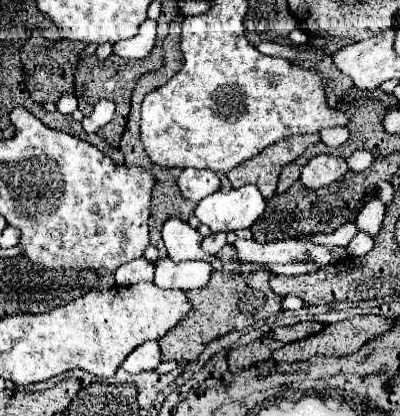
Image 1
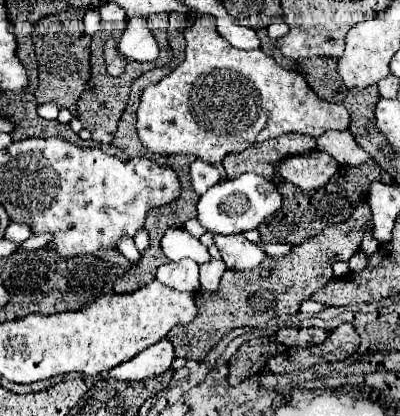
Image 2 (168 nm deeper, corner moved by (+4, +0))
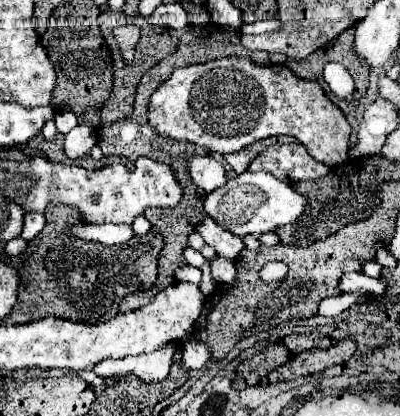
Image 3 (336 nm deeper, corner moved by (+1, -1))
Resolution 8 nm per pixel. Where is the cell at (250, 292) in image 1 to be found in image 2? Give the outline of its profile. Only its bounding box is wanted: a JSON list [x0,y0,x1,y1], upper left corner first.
[168,203,372,361]

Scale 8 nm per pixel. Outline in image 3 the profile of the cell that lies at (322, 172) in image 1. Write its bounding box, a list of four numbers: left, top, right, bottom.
[247,142,329,184]

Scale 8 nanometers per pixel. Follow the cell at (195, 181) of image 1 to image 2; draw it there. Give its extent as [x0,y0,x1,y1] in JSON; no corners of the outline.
[190,159,220,195]

